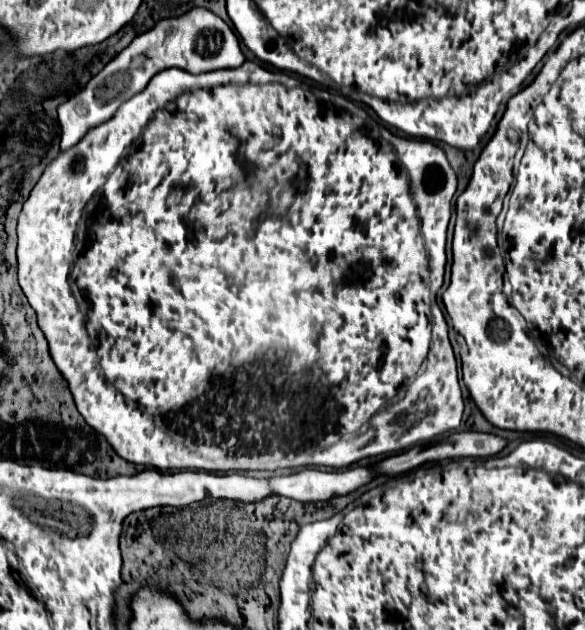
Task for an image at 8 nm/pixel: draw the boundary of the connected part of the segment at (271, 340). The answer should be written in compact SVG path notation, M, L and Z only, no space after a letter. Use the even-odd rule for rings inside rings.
M246 61L246 63L244 63L244 65L240 65L240 67L236 67L236 69L220 69L220 71L210 71L210 73L204 73L204 75L192 75L192 73L186 73L186 71L182 71L182 69L166 69L166 71L162 71L162 73L158 73L158 75L154 75L154 77L152 77L152 81L150 81L150 83L148 83L148 85L146 85L146 89L144 89L144 91L140 91L140 93L138 93L138 95L134 95L134 97L132 97L132 99L128 99L128 101L126 101L126 103L122 103L122 105L120 105L120 109L118 109L118 111L116 111L116 115L114 115L114 117L112 117L112 119L108 119L108 121L106 121L106 123L102 123L102 125L98 125L98 127L94 127L94 129L90 129L90 133L86 133L86 137L84 137L84 139L82 139L82 141L80 141L80 143L78 143L78 145L76 145L76 147L72 147L72 149L68 149L68 151L62 151L62 153L60 153L60 155L58 155L58 157L56 157L56 159L54 159L54 161L52 161L52 163L50 163L50 165L48 165L48 167L46 167L46 171L44 171L44 175L42 175L42 177L40 177L40 181L38 181L38 183L36 183L36 187L34 187L34 189L32 189L32 193L30 193L30 197L28 197L28 201L26 201L26 203L24 203L24 207L22 207L22 213L20 213L20 219L18 219L18 259L20 259L20 265L18 265L18 267L20 267L20 269L18 269L18 273L20 273L20 287L22 287L22 291L24 291L24 293L26 293L26 297L28 297L28 301L30 301L30 305L32 305L32 309L34 309L34 311L36 311L36 315L38 315L38 323L40 323L40 329L42 329L42 331L44 331L44 335L46 335L46 339L48 339L48 345L50 345L50 355L52 355L52 359L54 359L54 363L56 363L56 367L58 367L58 369L60 369L60 373L62 373L62 375L64 375L64 377L66 377L66 381L68 381L68 385L70 385L70 391L72 391L72 395L74 395L74 401L76 401L76 407L78 407L78 411L80 411L80 415L82 415L82 417L84 417L84 419L86 419L86 423L88 423L88 425L90 425L90 427L94 427L94 429L96 429L96 431L98 431L98 433L102 433L102 435L104 435L104 437L106 437L106 441L108 441L108 443L110 443L110 445L112 445L112 449L114 449L114 451L116 451L116 453L118 453L118 455L120 455L120 457L122 457L122 459L126 459L126 461L130 461L130 463L136 463L136 465L146 465L146 467L156 467L156 469L160 469L160 471L170 471L170 469L176 469L176 471L184 471L184 469L190 469L190 471L248 471L248 469L268 469L268 471L274 471L274 469L284 469L284 467L320 467L320 465L322 465L322 467L332 467L332 469L344 469L344 467L350 467L350 465L352 465L352 463L356 463L356 461L360 461L360 459L362 459L362 457L374 457L374 455L384 455L384 453L394 453L394 451L402 451L402 449L410 449L410 447L414 447L414 445L418 445L418 443L426 443L426 441L430 441L430 439L434 439L434 437L436 437L436 435L442 435L442 433L448 433L448 431L454 431L454 429L458 429L458 425L460 425L460 424L461 424L461 421L462 421L462 416L463 416L463 413L464 413L464 399L463 399L463 397L462 397L462 391L461 391L461 388L460 388L460 383L458 383L458 375L456 375L456 359L454 359L454 351L452 351L452 345L450 345L450 341L448 341L448 326L447 326L447 323L446 323L446 320L445 320L445 317L444 317L444 315L443 315L443 313L442 313L442 311L440 311L440 309L438 309L438 310L439 310L439 311L437 311L437 310L436 310L436 309L437 309L437 307L438 307L438 304L437 304L437 301L436 301L436 295L437 295L437 292L438 292L438 291L439 291L439 289L440 289L440 288L441 288L441 286L442 286L442 285L443 285L443 281L444 281L444 267L446 267L446 229L448 229L448 221L450 221L450 215L452 215L452 197L454 197L454 194L455 194L455 193L456 193L456 173L455 173L455 172L454 172L454 171L452 171L452 167L450 167L450 163L448 163L448 159L446 159L446 155L444 155L444 151L442 151L442 149L440 149L440 147L438 147L438 145L434 145L434 143L432 143L432 141L420 141L420 139L408 139L408 137L398 137L398 135L392 135L392 133L390 133L390 131L388 131L388 141L390 141L390 143L392 143L392 145L394 145L394 151L392 151L392 145L390 145L390 143L388 143L388 141L386 141L386 139L382 139L382 135L380 135L380 131L378 131L378 127L380 127L380 125L378 125L378 123L374 123L374 129L372 129L372 119L370 119L370 117L368 117L368 113L366 113L366 111L364 111L364 109L362 109L362 107L360 107L360 105L354 105L354 103L352 103L352 101L350 101L350 99L346 99L346 97L342 97L342 95L332 95L332 93L328 93L328 91L326 91L326 89L320 89L320 87L316 87L316 85L306 85L306 83L304 83L304 85L302 85L302 83L298 83L298 85L296 85L296 81L292 81L292 79L290 79L290 77L286 77L286 75L284 75L284 73L272 73L272 71L268 71L268 69L264 69L264 67L262 67L262 65L260 65L260 64L259 64L259 63L254 63L254 61ZM396 155L398 155L398 159L400 159L400 161L402 161L402 165L404 165L404 167L406 167L406 171L408 171L408 175L404 175L404 167L400 167L400 163L396 163ZM246 157L256 157L256 159L254 159L254 163L252 163L252 171L256 171L256 167L264 167L264 171L256 171L256 173L250 173L250 175L248 175L248 171L244 171L244 167L240 167L240 165L242 165L242 161L244 161L244 159L246 159ZM312 163L314 163L314 167L318 167L318 171L320 171L320 169L322 169L322 171L326 171L326 183L292 183L292 175L300 175L300 171L308 171L308 167L312 167ZM268 167L288 167L288 171L268 171ZM90 227L92 227L92 231L96 231L96 235L92 235L92 239L90 239L90 235L89 235L89 229L88 229L88 228L90 228ZM74 239L84 239L84 240L83 240L83 248L82 248L82 249L78 249L78 248L77 248L77 247L76 247L76 244L75 244L75 242L74 242ZM75 256L76 256L76 259L78 259L78 263L76 263L76 271L74 271L74 277L76 277L76 279L78 279L78 280L76 280L76 279L74 279L74 278L72 278L72 280L75 280L75 281L76 281L76 283L77 283L77 286L78 286L78 288L79 288L79 289L74 289L74 292L73 292L73 295L72 295L72 289L70 289L70 271L71 271L71 268L72 268L72 265L73 265L73 262L74 262L74 257L75 257ZM428 259L429 259L429 271L430 271L430 281L431 281L431 282L430 282L430 289L431 289L431 292L432 292L432 293L434 293L434 294L433 294L433 298L432 298L432 304L431 304L431 319L428 319L428 303L430 303L430 291L428 291ZM430 327L432 327L432 341L430 341L430 353L428 353L428 329L430 329ZM424 355L428 355L428 357L426 357L426 371L424 371L424 373L422 373L422 374L421 374L421 375L419 375L419 376L417 376L417 377L420 377L420 387L422 387L422 391L424 391L424 401L418 401L418 403L420 403L420 411L422 411L422 412L423 412L423 411L424 411L424 409L426 409L426 411L424 411L424 412L428 412L428 413L426 413L426 417L424 417L424 419L422 419L422 421L420 421L420 423L418 423L418 431L408 431L408 433L394 433L394 435L398 435L398 445L382 445L382 443L378 443L378 433L364 433L364 435L356 435L356 437L350 437L350 441L346 441L346 439L344 439L344 441L341 441L341 437L342 437L342 435L346 435L346 433L356 433L356 431L358 431L358 429L360 429L360 427L362 427L362 425L364 425L364 423L366 423L366 421L370 421L370 417L372 417L372 415L374 415L374 413L376 413L376 411L380 411L380 409L382 409L382 407L384 407L384 405L386 405L386 403L388 403L388 401L392 401L392 397L394 397L394 395L396 395L396 391L398 391L398 387L400 387L400 385L402 385L402 383L404 383L404 381L406 381L406 379L408 379L408 377L416 377L416 373L418 373L418 369L420 369L420 365L422 365L422 361L424 361ZM296 387L298 387L298 389L304 389L304 391L300 391L300 393L296 393L296 391L294 391L294 389L296 389ZM288 389L292 389L292 391L294 391L294 393L290 393L290 395L288 395L288 397L284 397L284 391L288 391Z

